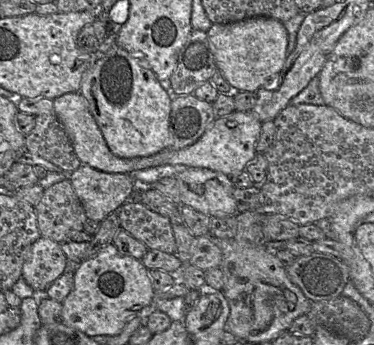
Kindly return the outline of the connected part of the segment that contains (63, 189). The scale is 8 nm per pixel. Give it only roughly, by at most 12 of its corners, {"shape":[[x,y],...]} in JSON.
{"shape":[[69,179],[46,188],[34,208],[55,242],[88,219]]}

